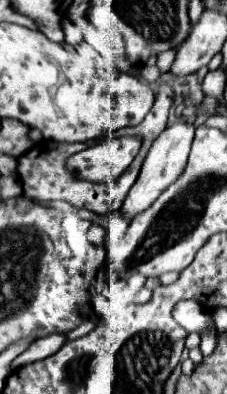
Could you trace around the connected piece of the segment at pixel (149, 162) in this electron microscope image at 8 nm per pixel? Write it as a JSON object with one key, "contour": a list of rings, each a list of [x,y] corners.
{"contour":[[[176,123],[172,127],[166,127],[160,137],[156,139],[156,143],[152,145],[150,153],[144,159],[140,177],[136,179],[136,185],[132,185],[128,197],[124,199],[124,205],[120,207],[120,213],[124,219],[134,219],[138,213],[142,213],[144,209],[148,209],[156,197],[160,197],[160,193],[164,193],[164,189],[168,189],[168,185],[172,185],[184,171],[186,163],[188,163],[188,153],[190,153],[190,145],[194,139],[194,125],[190,123]]]}

